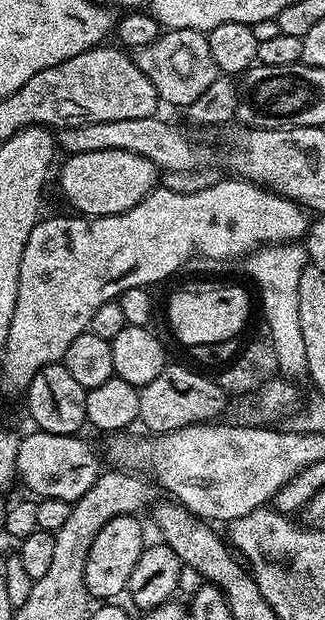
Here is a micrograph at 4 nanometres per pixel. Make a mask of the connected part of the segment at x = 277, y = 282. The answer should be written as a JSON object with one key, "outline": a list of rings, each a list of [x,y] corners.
{"outline":[[[302,243],[263,245],[245,258],[246,273],[258,284],[258,297],[262,300],[262,317],[270,328],[268,340],[276,351],[278,372],[283,378],[305,378],[306,352],[304,331],[300,331],[300,275],[306,266],[306,247]]]}

